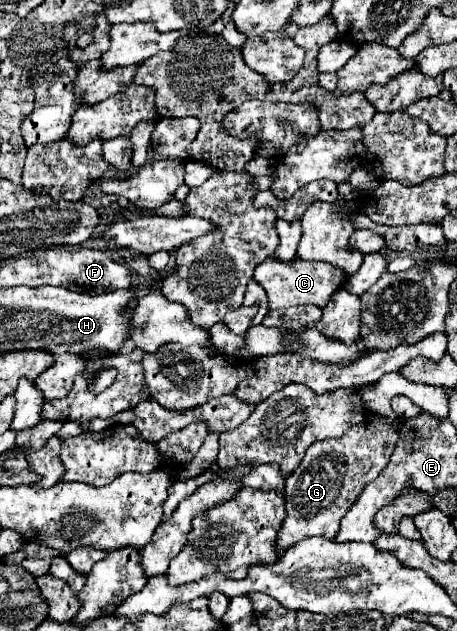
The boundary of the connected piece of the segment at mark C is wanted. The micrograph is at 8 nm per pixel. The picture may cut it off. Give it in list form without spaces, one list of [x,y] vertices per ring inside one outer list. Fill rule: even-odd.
[[[269,257],[267,261],[259,263],[253,277],[267,291],[271,311],[279,311],[279,309],[285,309],[291,305],[317,305],[323,309],[329,303],[331,295],[337,289],[343,289],[343,285],[347,283],[345,271],[341,271],[339,267],[333,267],[331,263],[303,261],[303,259],[293,259],[293,261],[285,263],[275,257]]]

